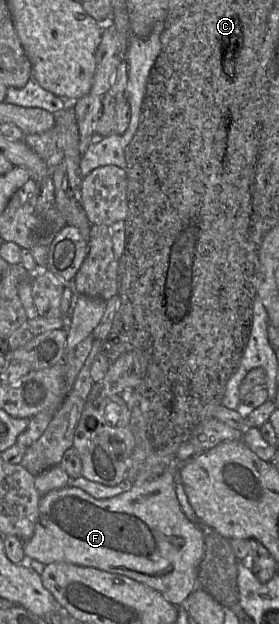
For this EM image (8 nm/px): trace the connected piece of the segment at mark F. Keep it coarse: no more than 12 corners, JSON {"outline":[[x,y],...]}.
{"outline":[[177,462],[121,495],[40,497],[26,558],[133,579],[184,606],[205,533]]}

